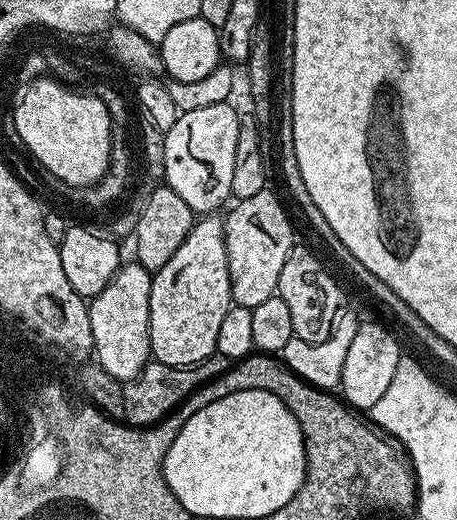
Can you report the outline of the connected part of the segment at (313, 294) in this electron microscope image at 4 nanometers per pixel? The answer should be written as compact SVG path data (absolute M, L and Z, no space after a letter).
M295 243L289 248L283 271L279 271L276 296L287 303L293 336L303 339L303 343L323 343L323 339L331 335L333 324L343 312L340 283L325 270L324 263L301 243Z

